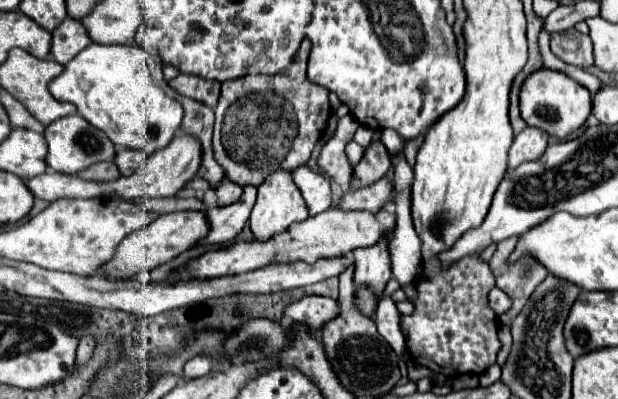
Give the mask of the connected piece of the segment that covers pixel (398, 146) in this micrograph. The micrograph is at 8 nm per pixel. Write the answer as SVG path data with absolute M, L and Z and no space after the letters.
M383 130L381 132L381 142L383 142L383 146L389 150L389 156L391 158L395 158L395 156L399 156L399 154L403 154L403 138L395 132L395 130Z

